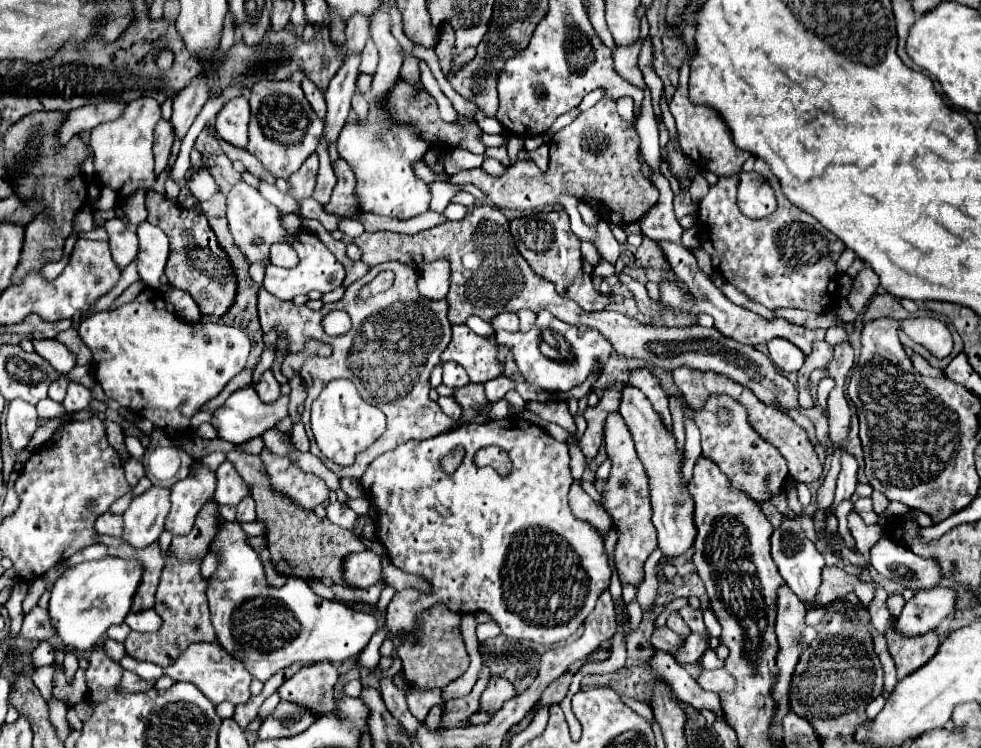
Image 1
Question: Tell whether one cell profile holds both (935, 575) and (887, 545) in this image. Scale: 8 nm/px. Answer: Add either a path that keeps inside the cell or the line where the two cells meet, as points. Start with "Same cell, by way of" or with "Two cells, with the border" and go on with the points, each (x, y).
Same cell, by way of (912, 565)

